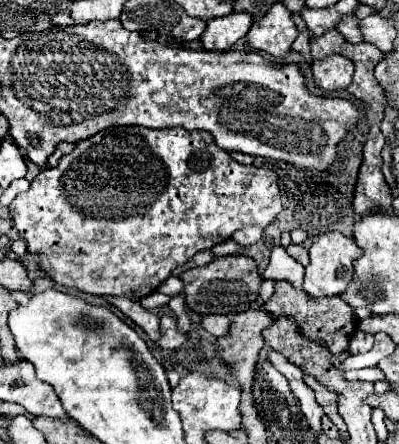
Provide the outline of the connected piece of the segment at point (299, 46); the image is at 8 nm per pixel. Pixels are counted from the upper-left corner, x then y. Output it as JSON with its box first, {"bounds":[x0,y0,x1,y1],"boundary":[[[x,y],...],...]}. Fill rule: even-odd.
{"bounds":[293,29,313,63],"boundary":[[[303,29],[303,31],[299,33],[299,37],[295,39],[295,43],[293,43],[293,49],[299,51],[299,53],[303,53],[305,59],[311,63],[313,59],[311,59],[311,55],[309,55],[309,39],[311,39],[311,31],[309,31],[309,29]]]}

